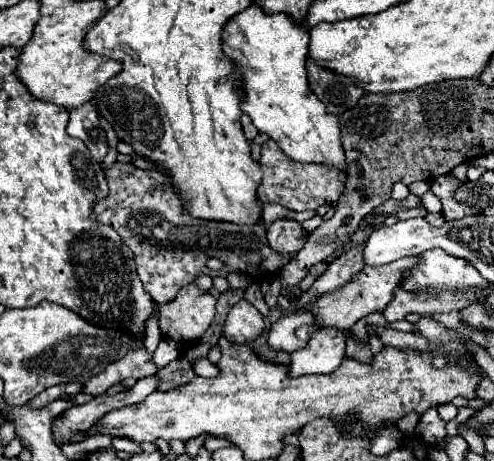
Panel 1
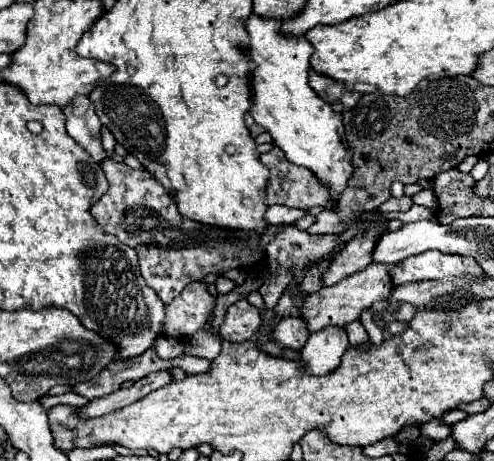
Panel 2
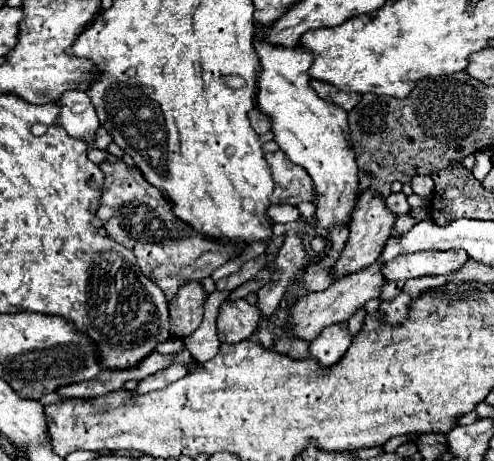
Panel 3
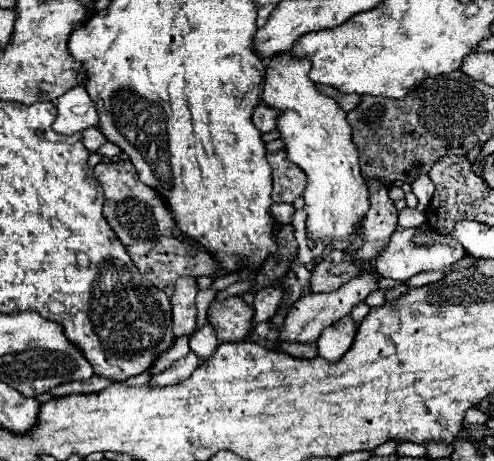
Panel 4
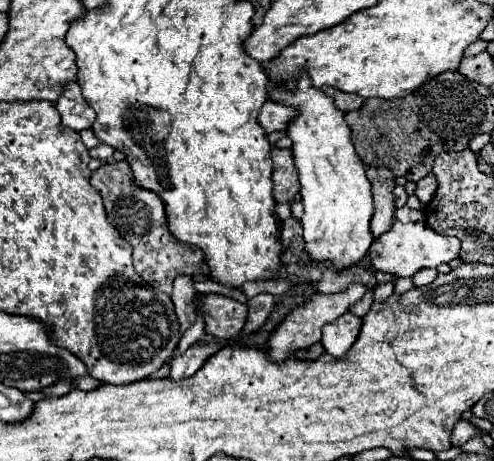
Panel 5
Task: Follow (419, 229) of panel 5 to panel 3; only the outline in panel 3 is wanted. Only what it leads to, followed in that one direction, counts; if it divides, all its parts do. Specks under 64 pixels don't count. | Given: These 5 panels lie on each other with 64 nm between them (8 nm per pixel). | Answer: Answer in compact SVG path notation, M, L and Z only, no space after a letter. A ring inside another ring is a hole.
M416 252L400 256L384 264L384 276L390 282L406 282L410 278L432 276L432 274L452 274L460 270L470 256L466 252Z

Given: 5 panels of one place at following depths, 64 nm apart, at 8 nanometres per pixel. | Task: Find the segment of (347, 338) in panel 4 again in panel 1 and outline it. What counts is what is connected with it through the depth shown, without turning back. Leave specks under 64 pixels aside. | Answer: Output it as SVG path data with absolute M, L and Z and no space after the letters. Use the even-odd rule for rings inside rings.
M322 328L312 336L308 348L292 352L288 376L330 374L346 358L346 336L338 328Z

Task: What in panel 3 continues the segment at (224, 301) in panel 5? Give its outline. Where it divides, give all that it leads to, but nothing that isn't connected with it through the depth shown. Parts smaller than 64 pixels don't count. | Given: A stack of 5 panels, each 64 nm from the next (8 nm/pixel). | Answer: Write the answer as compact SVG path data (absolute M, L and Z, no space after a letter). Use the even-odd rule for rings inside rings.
M246 300L224 302L218 314L218 338L220 342L242 342L250 338L260 322L260 310Z

